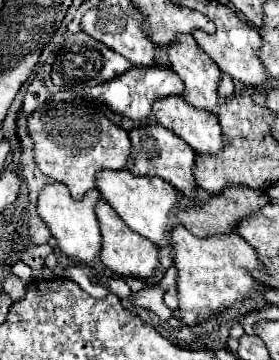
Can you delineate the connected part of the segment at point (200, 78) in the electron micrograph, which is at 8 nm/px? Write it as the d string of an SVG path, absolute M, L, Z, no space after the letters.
M177 34L177 38L169 44L167 52L171 68L179 74L179 78L185 84L181 98L199 110L217 112L217 84L221 78L221 70L197 46L193 36Z

